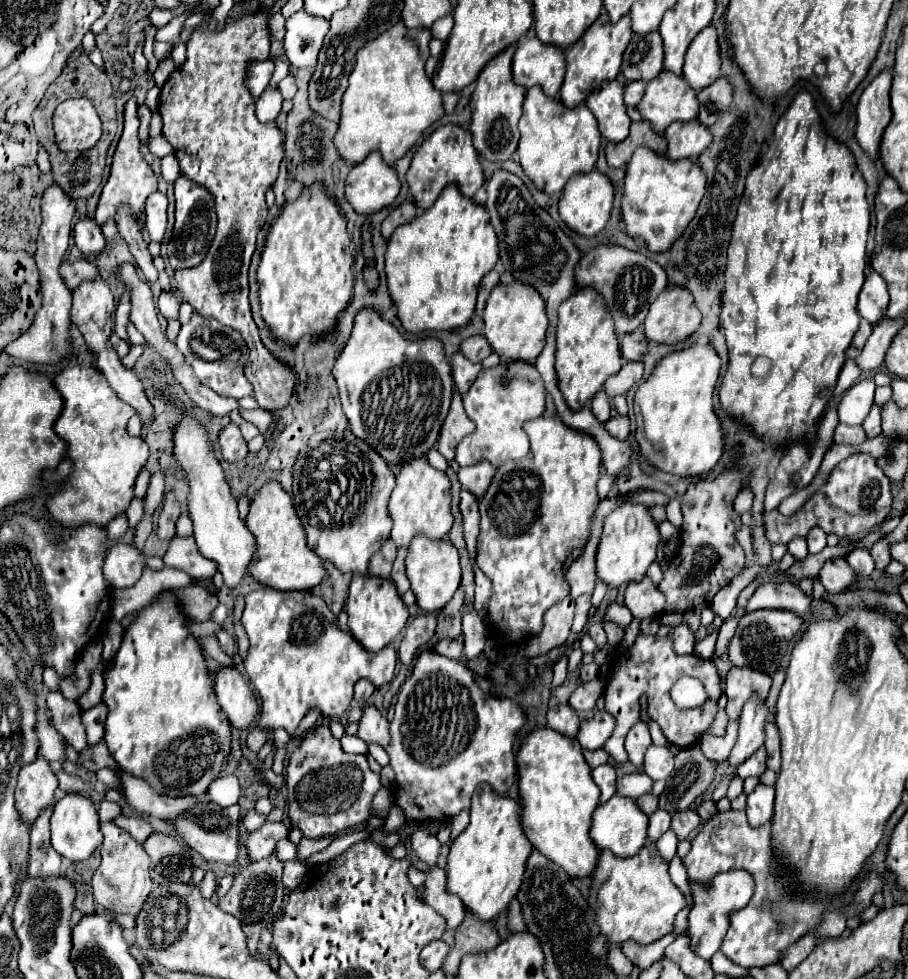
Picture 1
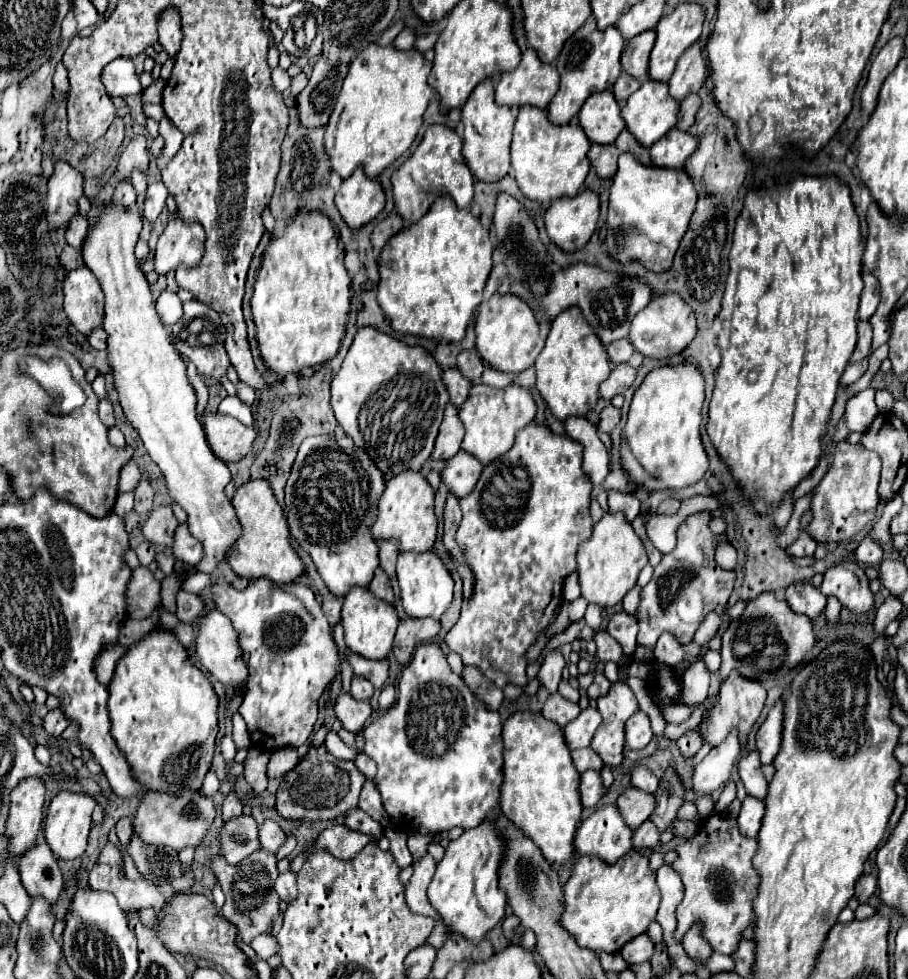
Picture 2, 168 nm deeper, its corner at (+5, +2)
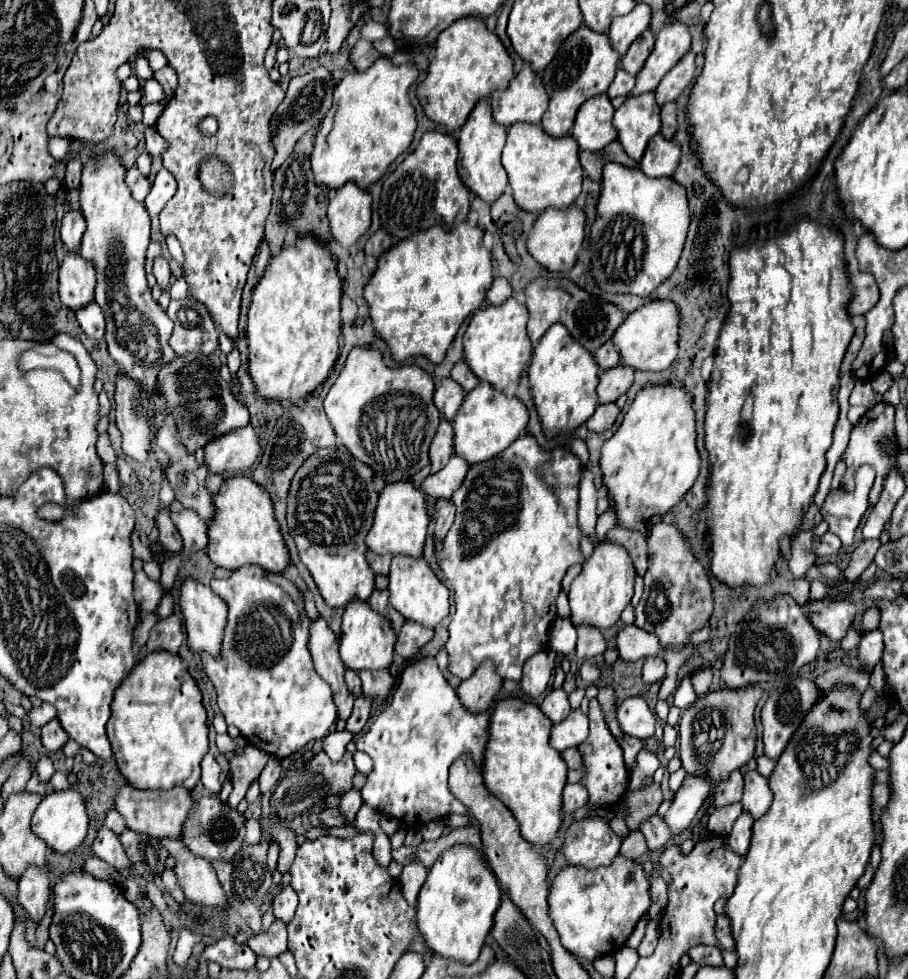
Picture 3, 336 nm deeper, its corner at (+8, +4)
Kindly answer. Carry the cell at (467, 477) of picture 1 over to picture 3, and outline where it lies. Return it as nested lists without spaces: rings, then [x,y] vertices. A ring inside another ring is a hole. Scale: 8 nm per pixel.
[[[452,454],[450,462],[436,474],[430,474],[424,482],[422,482],[422,492],[434,498],[450,498],[456,488],[460,488],[460,484],[464,482],[464,476],[468,474],[470,464],[458,456]]]

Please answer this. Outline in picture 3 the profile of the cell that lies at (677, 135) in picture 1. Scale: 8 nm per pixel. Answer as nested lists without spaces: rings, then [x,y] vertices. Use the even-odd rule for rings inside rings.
[[[656,134],[648,142],[648,148],[640,160],[640,168],[650,178],[672,176],[680,164],[680,156],[682,150],[676,140],[666,140],[664,136]]]

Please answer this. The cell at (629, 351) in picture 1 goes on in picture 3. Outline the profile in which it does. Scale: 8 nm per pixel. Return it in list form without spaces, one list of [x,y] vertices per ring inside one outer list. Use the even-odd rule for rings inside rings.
[[[608,340],[608,344],[602,344],[602,346],[596,350],[594,358],[596,358],[596,362],[598,362],[598,366],[600,366],[602,370],[614,368],[614,366],[620,364],[620,354],[618,354],[618,350],[616,350],[616,346],[614,346],[612,340]]]

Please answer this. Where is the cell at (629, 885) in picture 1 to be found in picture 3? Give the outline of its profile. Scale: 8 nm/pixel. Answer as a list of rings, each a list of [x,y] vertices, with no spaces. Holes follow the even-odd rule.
[[[618,854],[610,866],[588,870],[568,864],[552,882],[550,916],[560,934],[562,946],[578,958],[594,960],[620,950],[632,934],[636,922],[652,906],[650,878],[642,864]]]

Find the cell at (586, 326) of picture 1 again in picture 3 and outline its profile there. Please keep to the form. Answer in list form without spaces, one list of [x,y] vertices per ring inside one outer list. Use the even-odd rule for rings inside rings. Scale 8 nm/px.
[[[552,324],[542,336],[540,344],[534,348],[534,356],[528,368],[534,404],[538,408],[546,436],[560,432],[570,434],[594,414],[598,406],[598,374],[600,366],[596,364],[594,356],[582,348],[582,344],[578,344],[578,340],[574,340],[562,324]]]

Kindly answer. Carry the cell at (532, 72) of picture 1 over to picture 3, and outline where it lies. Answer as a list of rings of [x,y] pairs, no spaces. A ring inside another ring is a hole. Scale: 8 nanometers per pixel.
[[[528,62],[522,64],[522,70],[510,80],[508,88],[494,90],[490,94],[492,116],[506,128],[516,122],[540,124],[542,114],[548,108],[548,100],[550,96],[544,82]]]

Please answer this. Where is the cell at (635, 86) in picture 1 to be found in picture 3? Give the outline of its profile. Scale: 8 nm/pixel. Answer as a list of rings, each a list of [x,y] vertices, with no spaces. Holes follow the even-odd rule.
[[[620,68],[620,70],[616,72],[616,76],[614,76],[614,80],[612,80],[612,84],[610,84],[610,88],[608,88],[606,94],[608,94],[610,98],[628,96],[628,94],[632,92],[632,88],[634,88],[634,78]]]

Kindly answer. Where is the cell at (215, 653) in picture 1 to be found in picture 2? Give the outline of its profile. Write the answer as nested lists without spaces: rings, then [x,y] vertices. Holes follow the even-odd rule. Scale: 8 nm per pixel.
[[[179,624],[179,626],[173,630],[173,634],[177,636],[177,640],[179,640],[185,648],[195,640],[195,632],[193,632],[191,624]]]

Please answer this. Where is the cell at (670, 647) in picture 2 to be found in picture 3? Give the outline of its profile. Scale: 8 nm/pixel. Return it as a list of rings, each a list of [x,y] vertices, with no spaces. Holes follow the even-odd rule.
[[[650,656],[646,658],[644,662],[644,668],[642,668],[642,678],[644,682],[648,684],[656,684],[664,678],[664,672],[666,672],[666,660],[660,658],[660,656]]]

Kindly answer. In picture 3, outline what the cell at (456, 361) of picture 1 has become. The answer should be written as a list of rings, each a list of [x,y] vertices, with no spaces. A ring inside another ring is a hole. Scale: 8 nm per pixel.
[[[442,378],[434,392],[434,404],[440,410],[440,414],[444,414],[448,420],[454,420],[464,396],[466,394],[460,384],[456,384],[452,378]]]

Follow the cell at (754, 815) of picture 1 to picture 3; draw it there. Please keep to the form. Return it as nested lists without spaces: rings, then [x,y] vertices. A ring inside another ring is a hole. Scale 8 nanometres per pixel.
[[[742,812],[740,818],[732,826],[732,832],[728,834],[728,844],[732,844],[732,850],[740,852],[742,856],[748,852],[748,846],[750,846],[752,824],[754,824],[754,820],[752,820],[750,812]]]

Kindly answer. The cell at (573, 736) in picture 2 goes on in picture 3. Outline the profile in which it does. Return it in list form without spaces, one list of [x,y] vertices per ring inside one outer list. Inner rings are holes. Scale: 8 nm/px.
[[[572,710],[566,720],[554,724],[550,744],[558,752],[582,744],[588,736],[588,716],[582,710]]]

